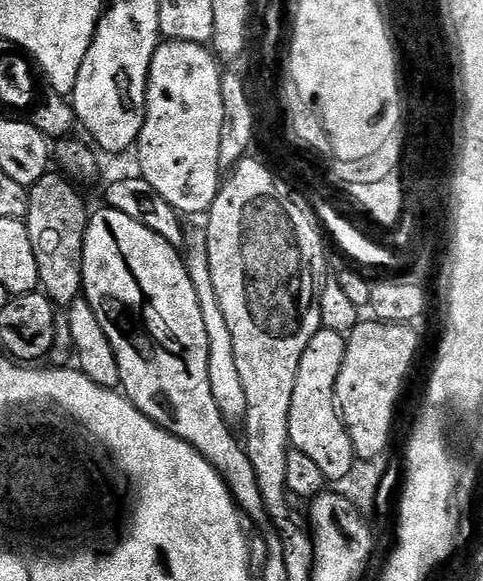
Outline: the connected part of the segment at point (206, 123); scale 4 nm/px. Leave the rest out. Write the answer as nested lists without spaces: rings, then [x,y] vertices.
[[[175,39],[159,42],[156,53],[152,57],[150,76],[146,86],[146,116],[144,117],[144,125],[140,129],[136,144],[138,167],[142,170],[139,171],[141,178],[146,179],[148,185],[152,185],[154,194],[164,197],[164,201],[168,201],[168,205],[172,205],[179,216],[182,217],[186,217],[186,215],[205,216],[218,196],[220,186],[218,171],[221,172],[223,170],[223,165],[220,161],[220,129],[224,129],[224,97],[221,96],[221,81],[224,78],[224,71],[218,68],[217,62],[219,63],[219,60],[209,46],[200,43],[189,43],[188,41],[176,41]]]

